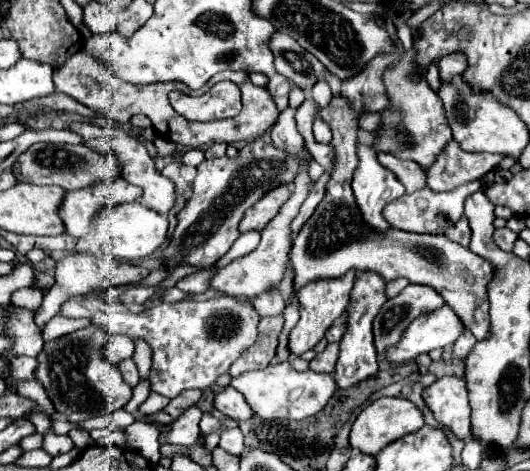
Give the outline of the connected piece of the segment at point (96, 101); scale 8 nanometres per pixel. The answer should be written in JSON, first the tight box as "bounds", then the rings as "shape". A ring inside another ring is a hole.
{"bounds":[54,51,278,149],"shape":[[[78,51],[76,55],[72,55],[64,67],[54,69],[54,85],[56,91],[76,99],[78,103],[90,107],[94,113],[104,115],[112,125],[128,125],[130,119],[138,113],[144,113],[146,117],[152,119],[154,129],[170,139],[176,144],[196,149],[202,145],[210,145],[216,141],[224,141],[224,143],[238,143],[238,141],[252,141],[256,137],[260,137],[264,131],[268,131],[278,117],[278,109],[276,103],[272,101],[270,93],[266,87],[258,87],[248,79],[248,73],[244,71],[222,71],[218,75],[214,75],[208,83],[199,90],[193,90],[195,96],[204,94],[210,89],[214,83],[228,79],[234,81],[240,91],[242,91],[242,111],[238,113],[238,117],[234,119],[224,119],[224,121],[210,121],[210,123],[194,123],[194,121],[186,121],[186,119],[170,105],[168,101],[168,93],[172,89],[186,89],[186,85],[182,83],[152,83],[152,85],[130,85],[126,81],[120,81],[116,77],[112,77],[112,73],[108,73],[108,69],[104,69],[104,65],[100,65],[100,61],[96,61],[96,57],[88,57],[88,53]]]}

